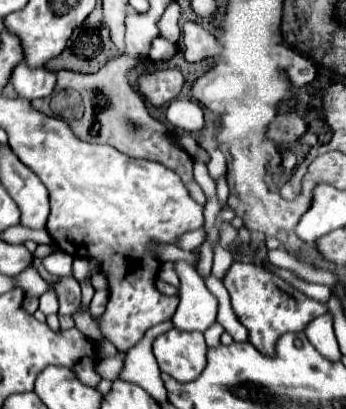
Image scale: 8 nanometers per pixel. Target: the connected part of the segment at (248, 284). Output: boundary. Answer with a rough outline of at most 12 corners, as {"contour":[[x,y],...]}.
{"contour":[[252,263],[224,279],[248,343],[274,355],[326,303]]}

